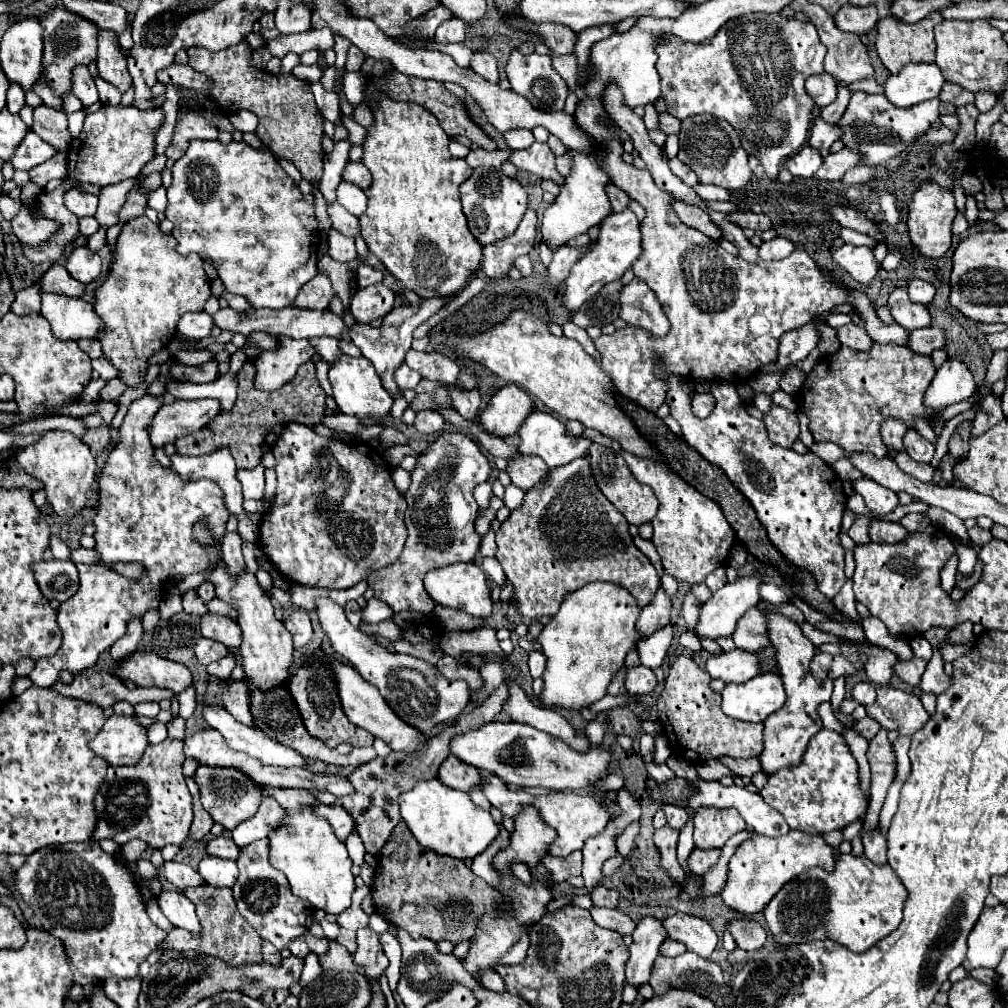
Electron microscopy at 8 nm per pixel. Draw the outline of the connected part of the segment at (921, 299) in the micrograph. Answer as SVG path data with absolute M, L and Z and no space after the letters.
M910 279L910 281L908 281L908 293L910 293L910 299L912 299L914 303L930 305L932 299L934 299L936 289L934 289L930 283L922 281L922 279Z

